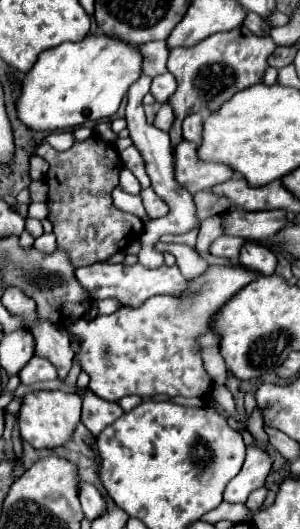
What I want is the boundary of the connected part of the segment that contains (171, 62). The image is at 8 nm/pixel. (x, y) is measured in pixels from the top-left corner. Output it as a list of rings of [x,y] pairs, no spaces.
[[[236,27],[232,31],[224,31],[224,33],[216,33],[204,41],[200,41],[196,47],[176,47],[170,57],[168,57],[168,71],[176,77],[178,81],[178,87],[176,91],[168,97],[168,103],[170,107],[174,109],[174,123],[172,123],[172,129],[170,129],[170,141],[172,141],[172,149],[182,141],[182,121],[186,115],[190,113],[200,113],[202,109],[206,113],[214,113],[222,107],[224,101],[228,101],[234,93],[250,87],[250,85],[256,85],[256,83],[262,83],[262,75],[264,71],[268,69],[268,57],[274,53],[276,49],[276,43],[270,39],[270,37],[258,37],[254,35],[252,31],[248,31],[246,27]]]

